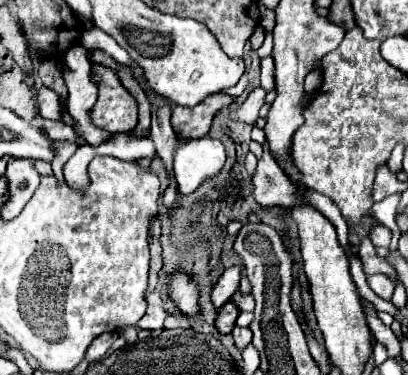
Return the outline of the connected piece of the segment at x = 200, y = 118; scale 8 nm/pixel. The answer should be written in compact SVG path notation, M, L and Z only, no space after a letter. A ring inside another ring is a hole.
M216 92L206 96L200 104L188 106L174 106L172 108L172 126L180 132L180 142L190 138L204 138L212 126L212 120L218 110L234 104L236 98Z

